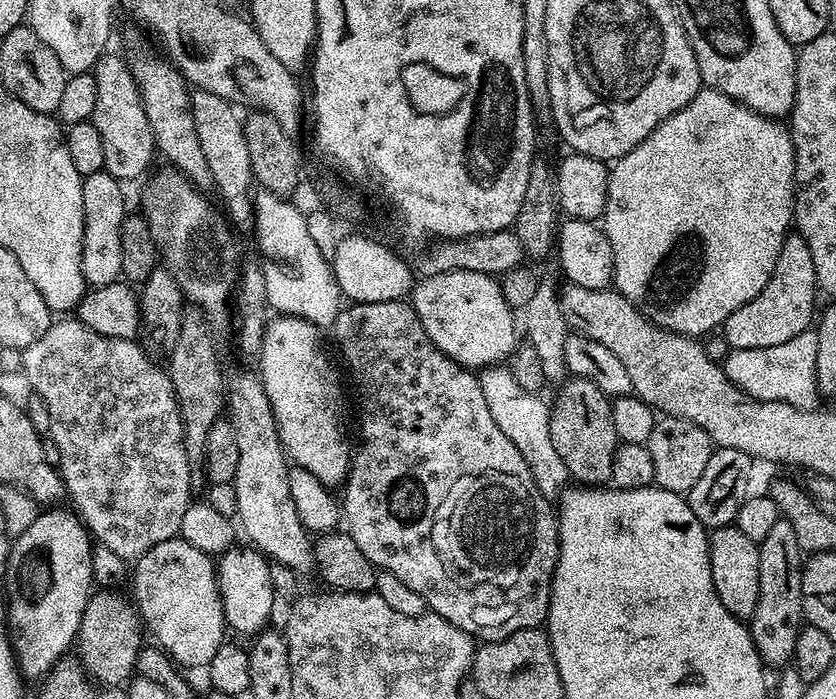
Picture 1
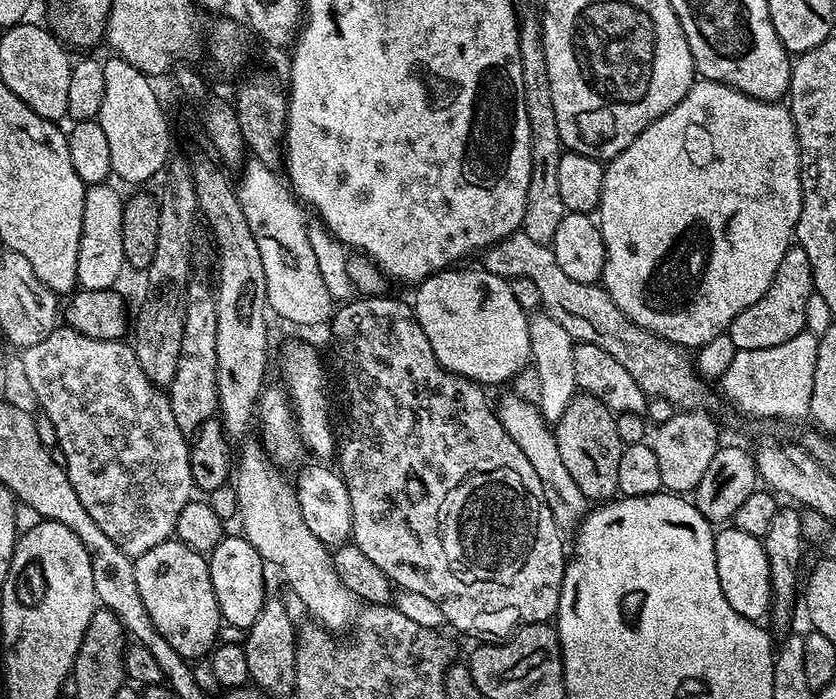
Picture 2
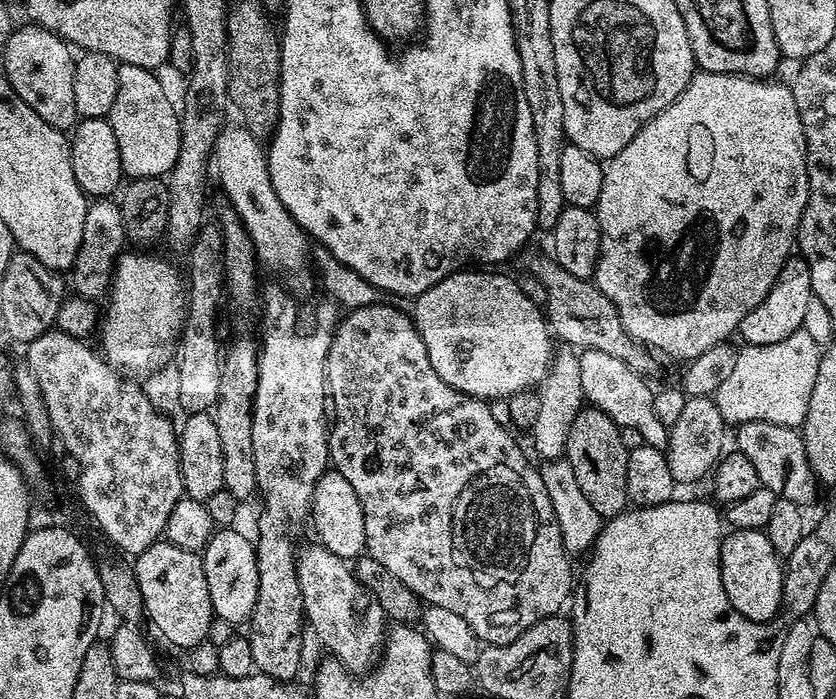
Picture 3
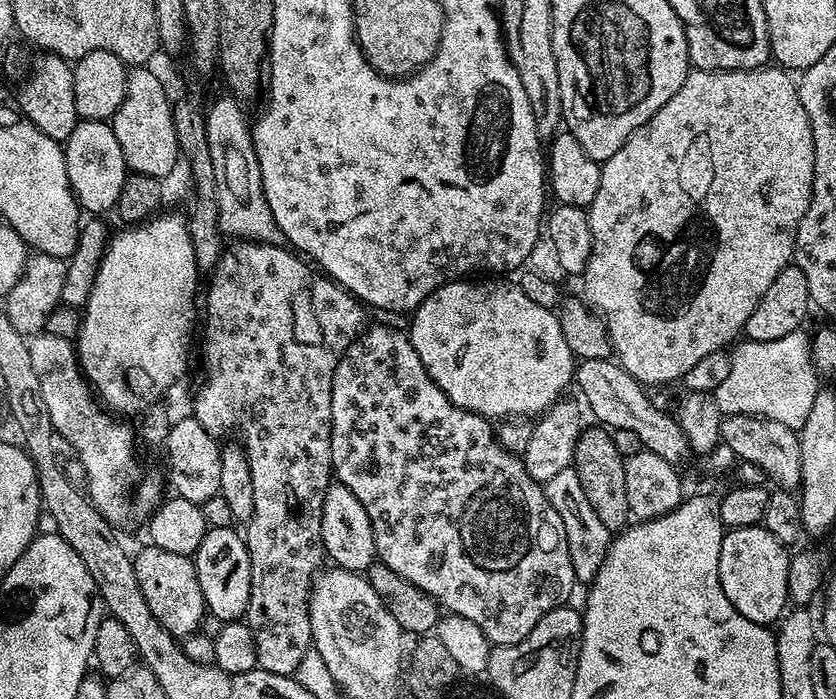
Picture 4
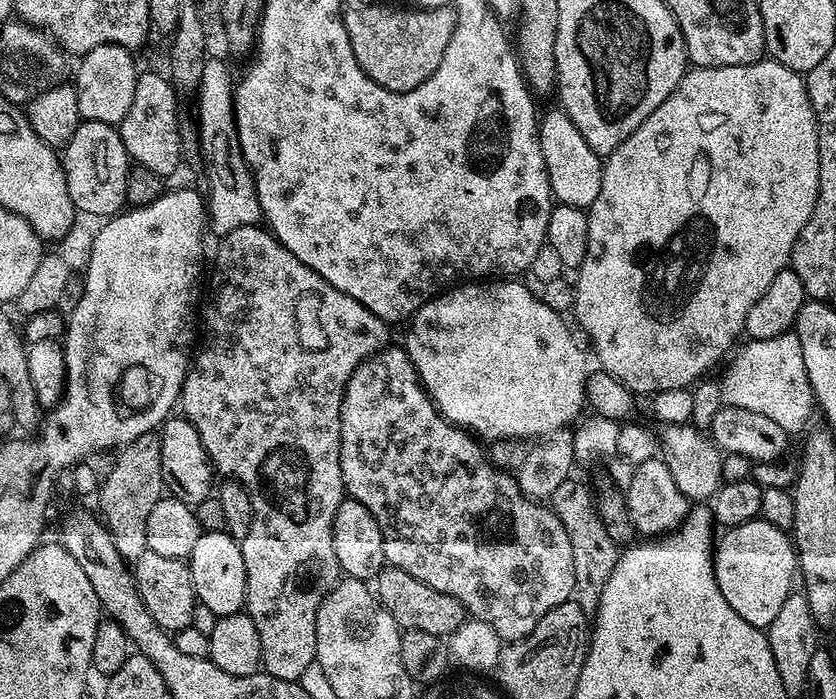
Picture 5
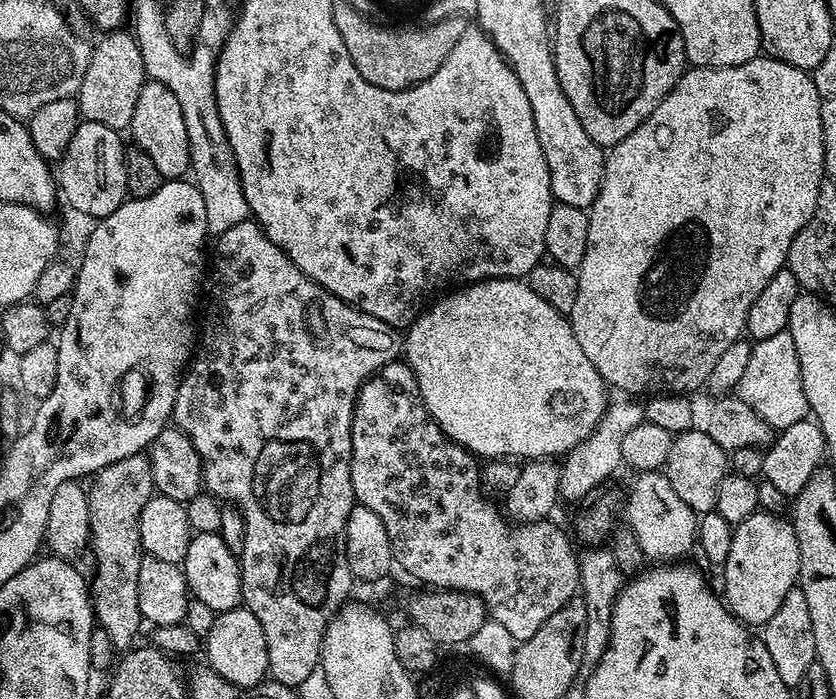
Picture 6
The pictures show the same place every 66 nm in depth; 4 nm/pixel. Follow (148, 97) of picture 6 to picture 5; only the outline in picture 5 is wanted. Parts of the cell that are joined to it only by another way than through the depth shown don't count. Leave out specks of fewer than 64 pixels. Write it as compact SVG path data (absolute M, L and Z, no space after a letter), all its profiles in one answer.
M141 71L134 86L134 102L126 118L118 125L122 142L129 157L139 167L154 170L161 178L169 178L182 164L180 155L180 117L181 109L176 109L177 89L167 75L159 76L156 72Z

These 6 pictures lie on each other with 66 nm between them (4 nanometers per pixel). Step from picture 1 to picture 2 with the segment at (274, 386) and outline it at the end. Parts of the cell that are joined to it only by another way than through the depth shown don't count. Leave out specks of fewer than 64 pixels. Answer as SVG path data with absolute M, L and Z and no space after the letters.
M292 344L284 352L284 381L292 411L296 413L296 425L304 440L304 447L317 461L328 462L337 455L338 439L332 433L332 416L328 413L328 396L324 393L324 364L320 356L308 344Z

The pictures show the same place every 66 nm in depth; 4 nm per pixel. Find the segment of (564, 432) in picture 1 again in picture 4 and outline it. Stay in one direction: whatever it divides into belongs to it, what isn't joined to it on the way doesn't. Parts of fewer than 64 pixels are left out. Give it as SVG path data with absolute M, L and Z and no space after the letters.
M603 426L591 427L585 427L580 433L574 450L572 467L578 474L578 482L582 482L582 490L586 493L594 514L598 514L602 526L606 526L609 532L616 534L629 523L632 516L630 501L626 498L626 470L624 469L626 457L618 454L618 446L614 446L612 432L609 429Z

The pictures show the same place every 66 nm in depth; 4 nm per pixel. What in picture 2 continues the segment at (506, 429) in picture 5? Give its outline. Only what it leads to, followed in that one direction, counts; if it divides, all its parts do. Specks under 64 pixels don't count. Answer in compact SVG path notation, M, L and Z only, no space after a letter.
M453 266L443 272L436 272L415 289L416 321L422 326L426 338L430 338L430 350L445 370L481 386L504 383L507 385L529 367L532 358L529 313L525 312L522 306L518 306L510 290L509 281L484 271L480 266L460 267L464 266Z

